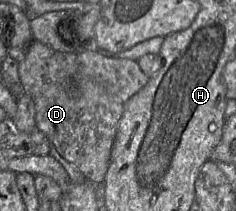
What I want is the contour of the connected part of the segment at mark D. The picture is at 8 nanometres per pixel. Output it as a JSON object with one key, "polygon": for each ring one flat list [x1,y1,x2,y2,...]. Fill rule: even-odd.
{"polygon":[[38,41,30,45,18,67,23,93,31,96,34,102,36,128,48,138,58,154,75,165,88,181,102,184,124,104,108,95,96,82,88,82,81,97,69,96,66,81,77,69,77,53,60,52]]}

